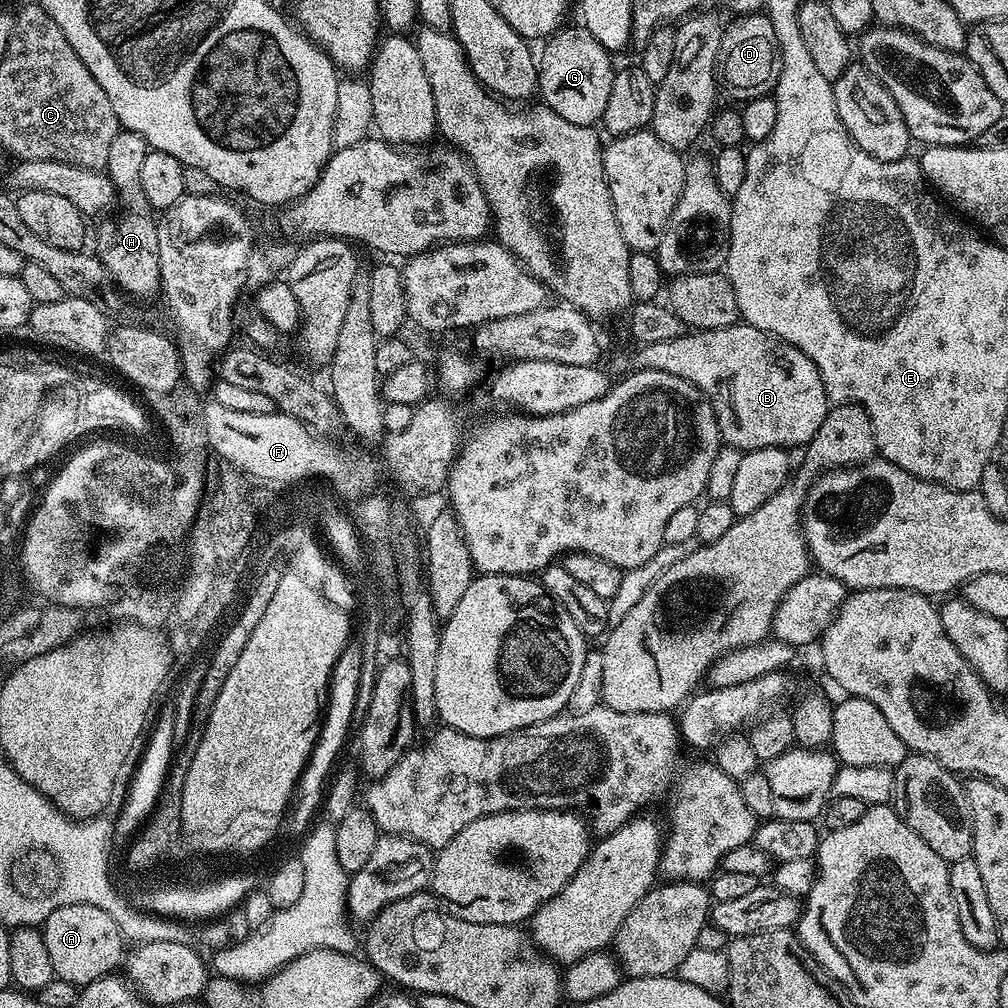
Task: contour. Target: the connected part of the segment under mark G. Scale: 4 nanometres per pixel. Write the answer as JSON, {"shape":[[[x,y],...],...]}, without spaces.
{"shape":[[[583,26],[561,27],[555,34],[547,37],[544,46],[544,53],[539,53],[538,56],[538,96],[539,99],[544,99],[541,100],[543,107],[566,118],[566,122],[595,125],[603,117],[606,98],[610,96],[610,86],[614,75],[611,60],[613,57],[610,52],[600,45],[598,39],[594,38],[594,34],[588,32]]]}

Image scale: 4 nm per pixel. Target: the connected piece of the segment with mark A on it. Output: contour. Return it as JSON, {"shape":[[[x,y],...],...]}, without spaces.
{"shape":[[[78,902],[74,906],[54,910],[44,919],[42,935],[50,954],[53,977],[77,986],[115,973],[126,956],[126,941],[120,927],[110,914],[106,914],[106,910],[98,910],[98,906]]]}

